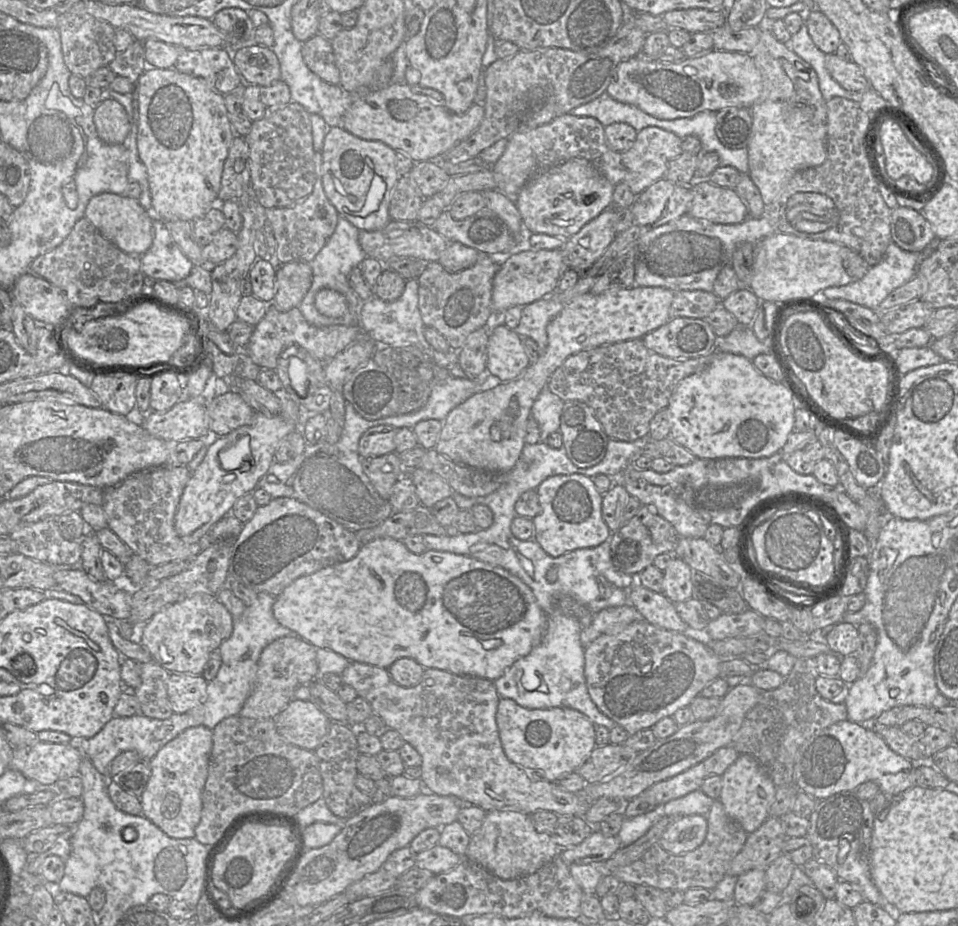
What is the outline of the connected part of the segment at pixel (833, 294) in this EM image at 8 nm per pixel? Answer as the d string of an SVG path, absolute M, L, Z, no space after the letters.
M935 237L920 252L905 251L891 241L883 259L877 265L871 266L862 279L844 286L826 288L822 294L828 299L843 299L875 311L893 290L909 282L917 275L920 264L938 248L940 241L939 238Z

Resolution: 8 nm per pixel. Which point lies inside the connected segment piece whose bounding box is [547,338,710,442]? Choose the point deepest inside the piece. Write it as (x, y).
(625, 383)

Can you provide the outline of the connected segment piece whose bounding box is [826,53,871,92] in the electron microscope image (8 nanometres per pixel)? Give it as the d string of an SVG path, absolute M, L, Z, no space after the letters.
M835 53L828 54L826 68L830 75L847 91L862 92L871 88L861 67L853 61L845 61Z

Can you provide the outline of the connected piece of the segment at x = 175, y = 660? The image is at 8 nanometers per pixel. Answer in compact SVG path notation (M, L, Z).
M199 593L163 607L143 626L141 644L169 672L201 675L210 654L232 633L233 618L217 596Z

